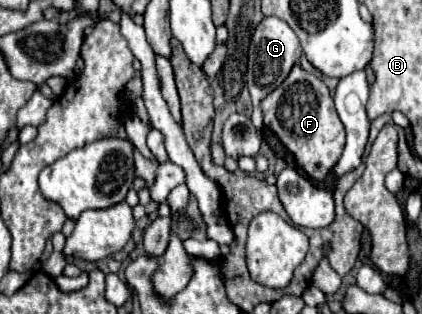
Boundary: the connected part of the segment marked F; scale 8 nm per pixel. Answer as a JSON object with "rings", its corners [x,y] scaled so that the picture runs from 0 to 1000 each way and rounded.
{"rings":[[[704,201],[690,220],[685,245],[666,264],[666,277],[618,322],[618,354],[628,404],[637,404],[661,436],[661,449],[699,494],[704,525],[742,576],[765,576],[803,513],[820,446],[813,392],[794,360],[789,309],[775,271]]]}

